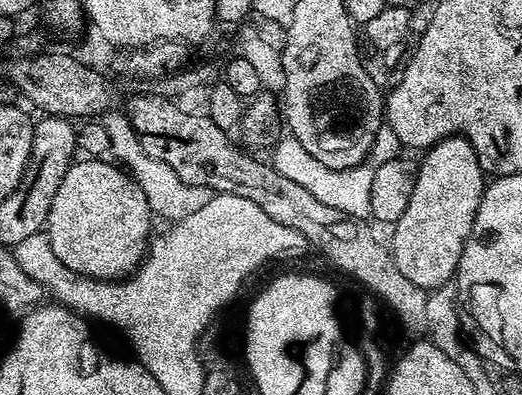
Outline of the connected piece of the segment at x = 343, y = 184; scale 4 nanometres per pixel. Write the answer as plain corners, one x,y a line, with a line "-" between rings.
287,134
275,148
273,166
281,174
293,178
293,182
299,180
297,186
307,184
305,190
309,190
309,194
319,192
319,196
323,196
321,202
325,202
325,206
333,206
345,214
356,216
358,220
367,220
370,217
369,189
373,187
375,173
370,163
364,162
358,164
356,168
345,170
333,170
329,166
321,166
321,162
317,162
317,158
313,158
313,154
309,154
309,150
301,146
301,142
297,142
290,134

